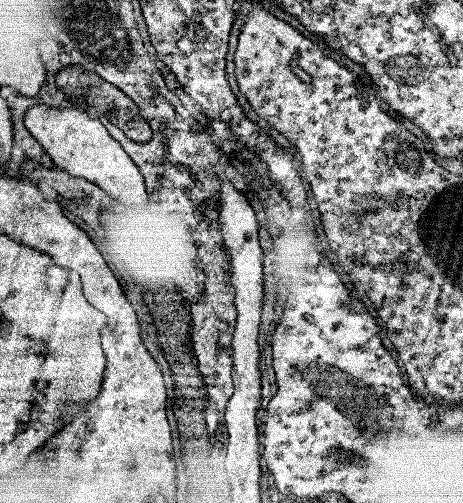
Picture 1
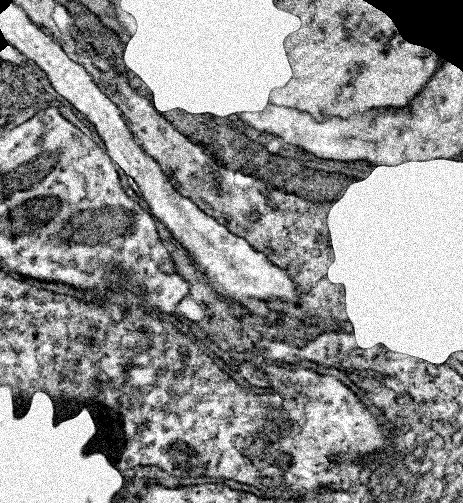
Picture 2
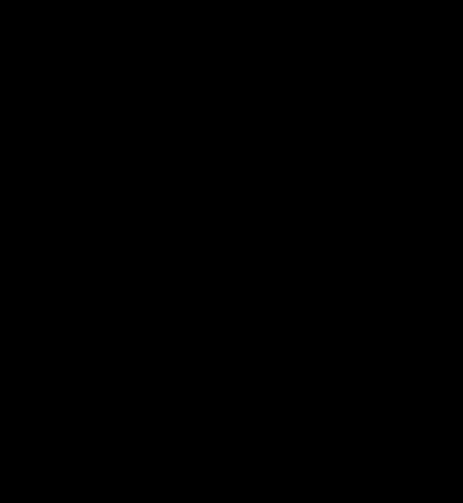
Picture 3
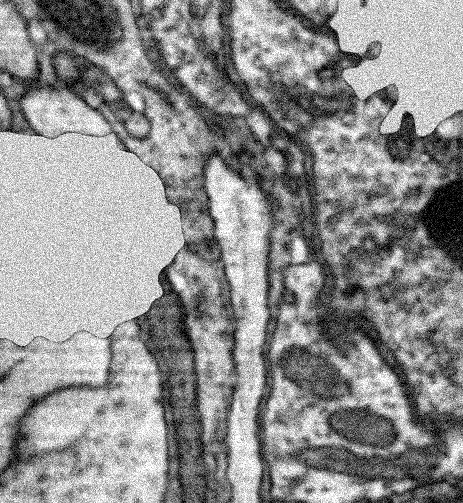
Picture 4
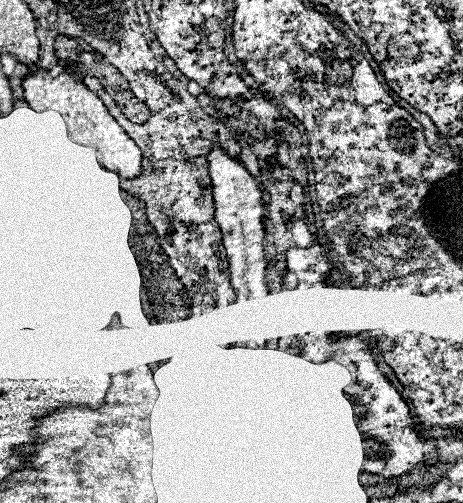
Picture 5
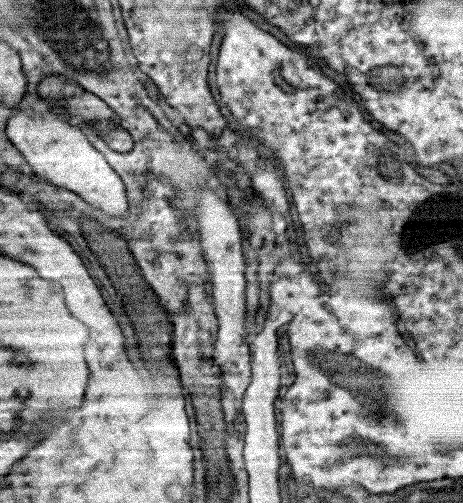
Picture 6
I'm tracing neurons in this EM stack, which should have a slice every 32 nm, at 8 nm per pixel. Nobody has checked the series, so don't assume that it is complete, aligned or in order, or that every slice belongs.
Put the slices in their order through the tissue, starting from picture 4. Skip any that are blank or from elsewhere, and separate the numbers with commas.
4, 2, 5, 6, 1

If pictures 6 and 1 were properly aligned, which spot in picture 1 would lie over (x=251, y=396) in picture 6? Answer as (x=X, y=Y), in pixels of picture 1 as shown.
(x=233, y=407)

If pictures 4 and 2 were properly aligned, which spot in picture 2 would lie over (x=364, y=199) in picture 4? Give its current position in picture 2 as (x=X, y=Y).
(x=174, y=391)

